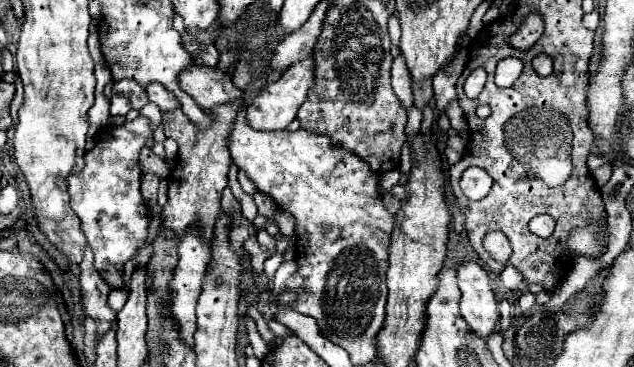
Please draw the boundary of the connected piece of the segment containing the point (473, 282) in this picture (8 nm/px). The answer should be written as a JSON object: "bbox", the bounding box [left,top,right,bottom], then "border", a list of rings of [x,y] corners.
{"bbox":[457,263,499,343],"border":[[[459,263],[457,281],[463,293],[459,309],[471,333],[485,343],[499,323],[499,301],[491,289],[487,271],[477,263]]]}

